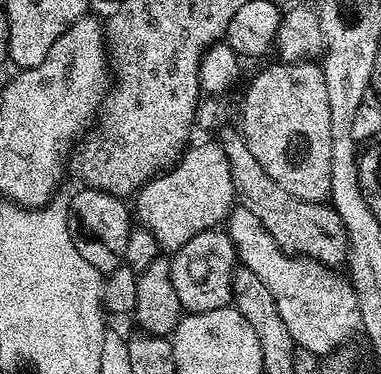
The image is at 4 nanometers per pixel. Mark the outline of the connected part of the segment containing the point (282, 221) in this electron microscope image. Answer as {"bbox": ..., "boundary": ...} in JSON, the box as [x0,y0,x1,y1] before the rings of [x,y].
{"bbox":[218,127,347,268],"boundary":[[[226,127],[219,129],[218,140],[224,148],[225,156],[228,157],[235,195],[241,207],[256,216],[261,226],[287,254],[311,258],[331,268],[338,267],[338,264],[343,265],[347,252],[347,232],[333,205],[326,202],[302,201],[285,191],[261,167],[248,148],[247,142],[243,140],[241,131],[235,127]]]}

